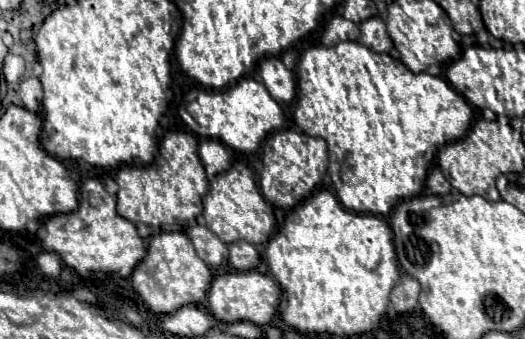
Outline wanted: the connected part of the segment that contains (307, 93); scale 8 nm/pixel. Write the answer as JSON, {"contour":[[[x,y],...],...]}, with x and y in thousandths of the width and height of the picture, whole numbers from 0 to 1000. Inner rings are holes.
{"contour":[[[680,121],[585,145],[566,186],[566,233],[570,280],[562,363],[577,381],[577,392],[615,404],[623,416],[634,558],[646,593],[680,628],[741,634],[764,587],[802,569],[813,528],[813,499],[836,434],[878,410],[897,369],[897,310],[850,236],[817,215],[790,221],[745,162],[710,156]]]}

